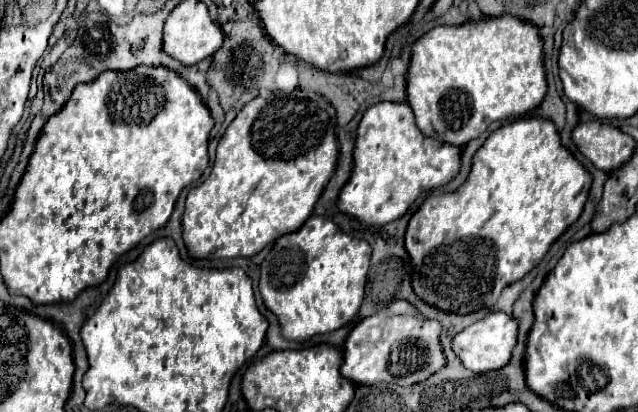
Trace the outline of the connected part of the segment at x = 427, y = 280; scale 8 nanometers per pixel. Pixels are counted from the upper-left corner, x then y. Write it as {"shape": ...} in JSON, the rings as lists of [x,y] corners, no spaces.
{"shape":[[[534,116],[504,124],[478,148],[472,158],[472,170],[460,188],[428,196],[412,214],[404,234],[404,248],[412,264],[414,292],[426,304],[454,314],[470,314],[494,306],[500,292],[530,272],[550,244],[578,220],[590,184],[592,178],[586,168],[560,144],[552,120]]]}

